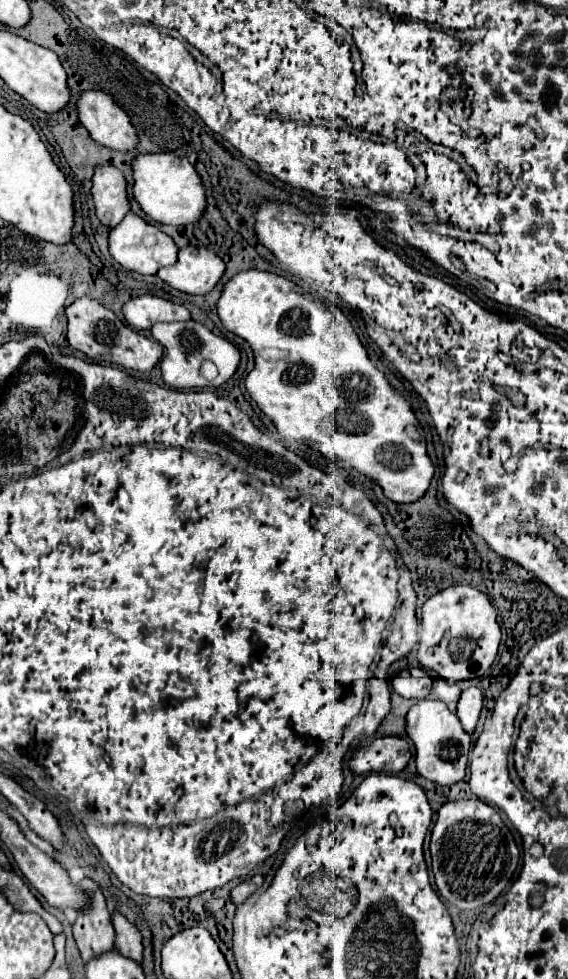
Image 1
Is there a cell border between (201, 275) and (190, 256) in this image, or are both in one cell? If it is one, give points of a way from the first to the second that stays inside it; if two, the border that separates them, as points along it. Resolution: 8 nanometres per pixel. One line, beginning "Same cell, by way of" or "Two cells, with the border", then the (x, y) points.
Same cell, by way of (200, 265)

